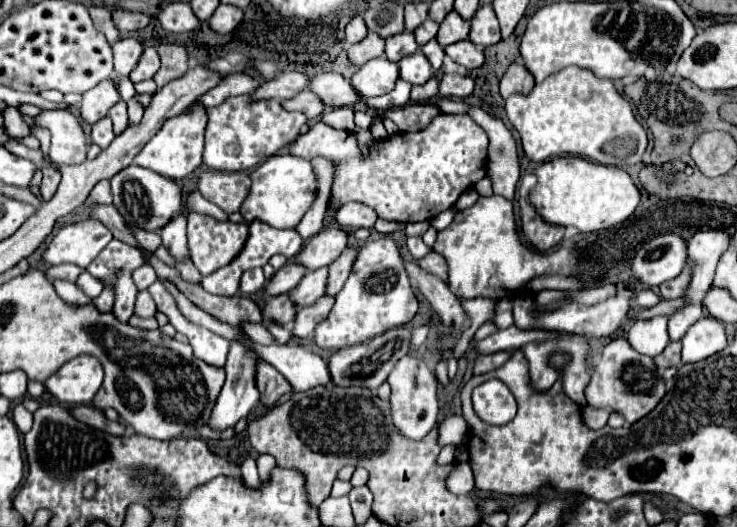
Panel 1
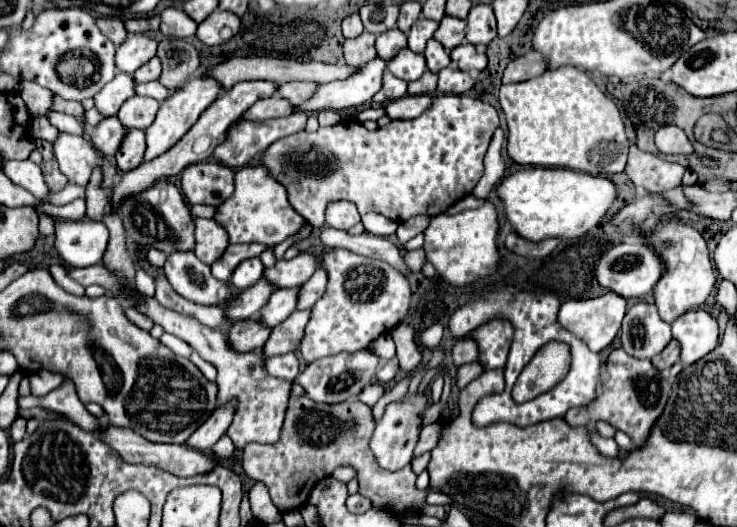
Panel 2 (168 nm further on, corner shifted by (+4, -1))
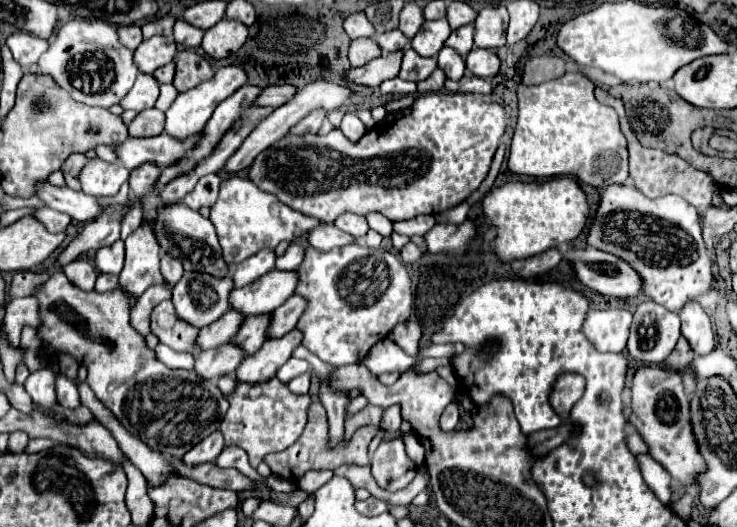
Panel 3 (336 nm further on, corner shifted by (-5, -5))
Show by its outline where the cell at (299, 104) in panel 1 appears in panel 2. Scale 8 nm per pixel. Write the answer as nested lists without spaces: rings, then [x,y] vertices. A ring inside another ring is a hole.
[[[268,97],[262,101],[256,101],[254,107],[250,107],[250,113],[246,113],[246,119],[274,119],[274,117],[288,117],[296,111],[296,107],[282,99],[282,97]]]

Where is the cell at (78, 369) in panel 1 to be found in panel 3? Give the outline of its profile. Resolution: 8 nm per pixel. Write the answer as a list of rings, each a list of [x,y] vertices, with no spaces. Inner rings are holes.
[[[49,369],[33,371],[23,383],[25,391],[31,393],[33,401],[39,405],[55,405],[55,375]]]

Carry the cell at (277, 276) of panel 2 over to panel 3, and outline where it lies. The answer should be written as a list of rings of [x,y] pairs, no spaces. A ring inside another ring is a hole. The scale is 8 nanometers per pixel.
[[[265,273],[259,281],[253,281],[245,287],[233,287],[229,293],[229,309],[239,311],[241,315],[265,315],[271,309],[283,305],[287,297],[293,295],[297,285],[297,273]]]

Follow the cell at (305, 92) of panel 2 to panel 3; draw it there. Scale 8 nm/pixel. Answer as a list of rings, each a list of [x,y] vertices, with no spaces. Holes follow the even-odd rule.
[[[271,85],[271,87],[263,87],[261,89],[261,93],[257,95],[253,105],[279,107],[285,101],[289,101],[293,95],[295,95],[295,87],[291,87],[291,85]]]

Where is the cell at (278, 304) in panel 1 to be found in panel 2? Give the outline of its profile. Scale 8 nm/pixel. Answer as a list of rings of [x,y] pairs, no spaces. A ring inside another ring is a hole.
[[[240,319],[234,323],[234,329],[230,329],[228,339],[238,351],[252,351],[264,347],[272,333],[272,327],[264,325],[258,319]]]

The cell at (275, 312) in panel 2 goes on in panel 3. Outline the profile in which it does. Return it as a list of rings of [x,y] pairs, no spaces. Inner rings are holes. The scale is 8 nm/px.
[[[265,315],[265,317],[245,317],[239,331],[235,333],[235,337],[229,343],[241,347],[245,355],[255,353],[265,343],[263,333],[267,331],[267,317],[269,315]]]

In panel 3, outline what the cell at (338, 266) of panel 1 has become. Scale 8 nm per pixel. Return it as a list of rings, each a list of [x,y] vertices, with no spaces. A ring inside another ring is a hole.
[[[289,297],[283,305],[279,305],[269,319],[269,327],[267,327],[267,339],[279,339],[285,333],[289,333],[295,327],[295,321],[299,317],[299,313],[303,313],[303,305],[307,305],[307,301],[303,301],[303,297]]]

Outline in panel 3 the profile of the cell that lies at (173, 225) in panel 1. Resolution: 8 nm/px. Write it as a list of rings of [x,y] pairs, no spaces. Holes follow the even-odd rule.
[[[185,273],[173,287],[173,307],[181,321],[207,327],[227,313],[227,293],[233,289],[231,279],[219,281],[201,273]]]

